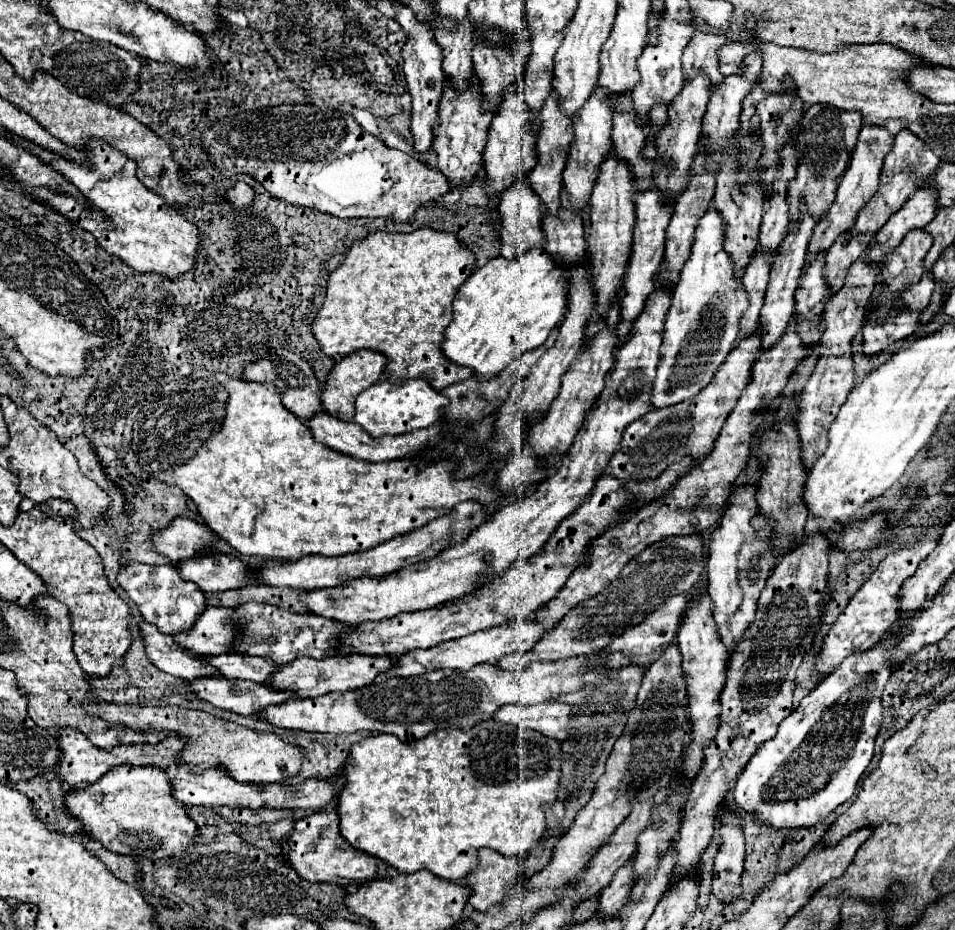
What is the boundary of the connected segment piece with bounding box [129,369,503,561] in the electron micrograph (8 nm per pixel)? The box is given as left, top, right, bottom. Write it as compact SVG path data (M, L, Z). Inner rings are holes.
M205 369L157 385L157 389L137 405L129 449L133 449L133 461L139 463L145 473L167 485L177 485L195 503L197 513L217 537L225 539L243 555L259 555L265 559L295 561L301 559L301 555L341 557L365 551L395 535L427 525L431 519L449 513L459 501L479 501L489 511L497 511L503 499L493 485L499 465L487 465L483 473L461 481L455 477L459 459L439 461L423 471L417 471L409 459L383 463L355 459L313 441L309 427L281 405L277 387ZM143 417L147 419L147 435L143 435Z

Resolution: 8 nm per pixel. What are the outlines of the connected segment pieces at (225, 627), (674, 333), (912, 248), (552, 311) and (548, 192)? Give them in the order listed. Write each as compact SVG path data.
M211 607L197 617L197 623L185 633L173 633L173 639L195 655L221 655L229 653L233 637L237 633L237 623L233 609Z
M709 209L695 231L691 257L687 259L681 281L673 289L671 309L665 321L661 359L649 405L663 409L695 397L725 361L737 339L737 321L745 313L745 289L733 277L733 261L723 249L723 225L715 209Z
M915 229L913 233L909 233L909 237L905 237L905 241L897 249L893 249L893 253L889 253L889 257L885 257L885 261L881 263L881 277L891 293L905 291L909 285L921 281L923 259L929 249L931 249L931 237L923 229Z
M533 249L533 253L525 253L517 261L491 259L459 287L453 301L453 319L443 333L443 355L457 365L473 369L477 381L497 377L525 351L545 343L561 313L565 313L565 281L569 281L569 269L557 265L541 249Z
M549 97L541 109L541 131L537 133L537 157L539 157L539 163L537 167L529 173L529 183L533 187L533 191L537 193L537 197L545 203L545 213L549 215L557 215L559 209L561 209L561 201L559 201L559 195L561 195L561 187L563 187L563 169L565 169L565 163L567 163L567 155L569 155L569 145L573 141L571 137L571 121L559 111L559 105L557 105L557 99L555 97Z

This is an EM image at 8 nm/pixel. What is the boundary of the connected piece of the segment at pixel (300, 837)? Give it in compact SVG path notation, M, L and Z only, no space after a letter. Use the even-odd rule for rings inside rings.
M313 813L299 819L293 825L293 833L287 839L289 845L289 865L297 869L297 875L311 883L335 883L345 887L345 881L369 881L387 875L387 865L377 857L369 857L345 843L339 835L339 815L331 813Z

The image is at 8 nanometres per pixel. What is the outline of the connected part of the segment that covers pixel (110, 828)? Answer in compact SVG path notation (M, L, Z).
M119 765L105 773L97 783L73 789L65 795L67 811L81 821L83 831L105 849L119 855L141 855L163 859L179 855L195 835L195 823L187 817L171 791L169 779L161 769Z

